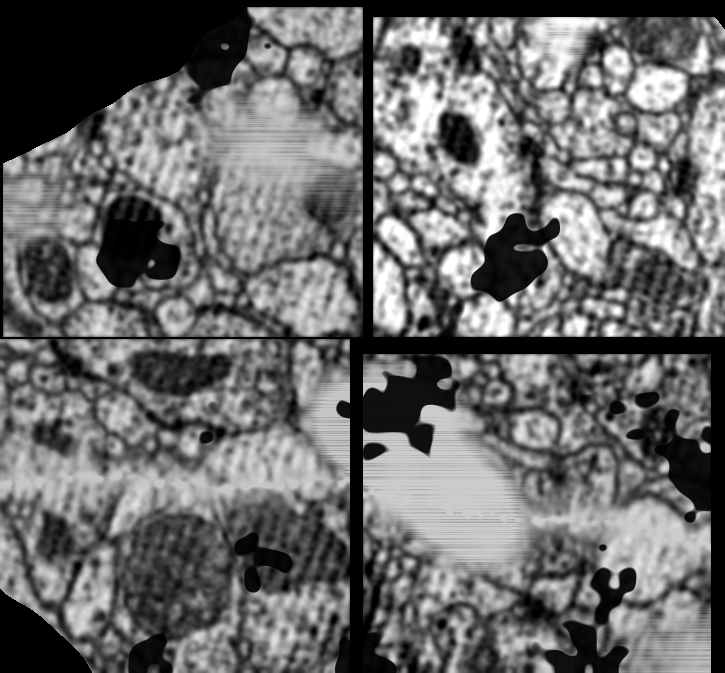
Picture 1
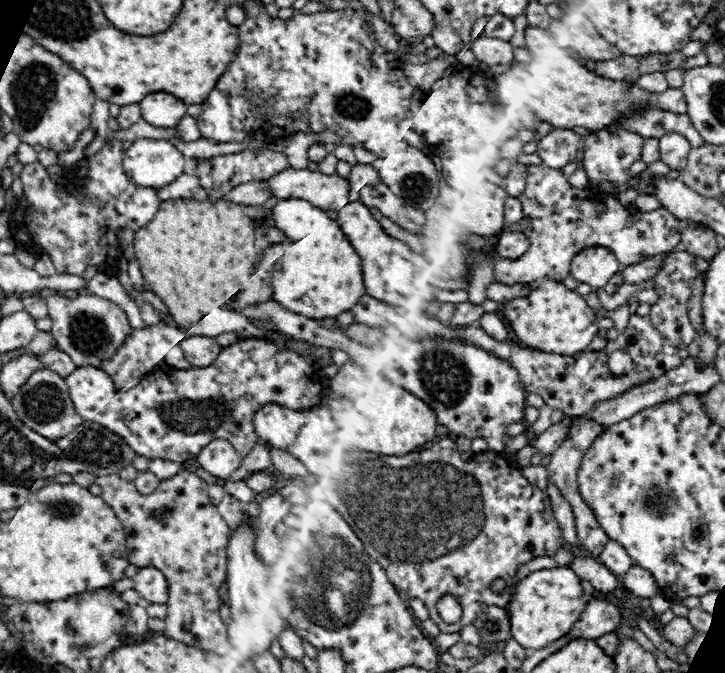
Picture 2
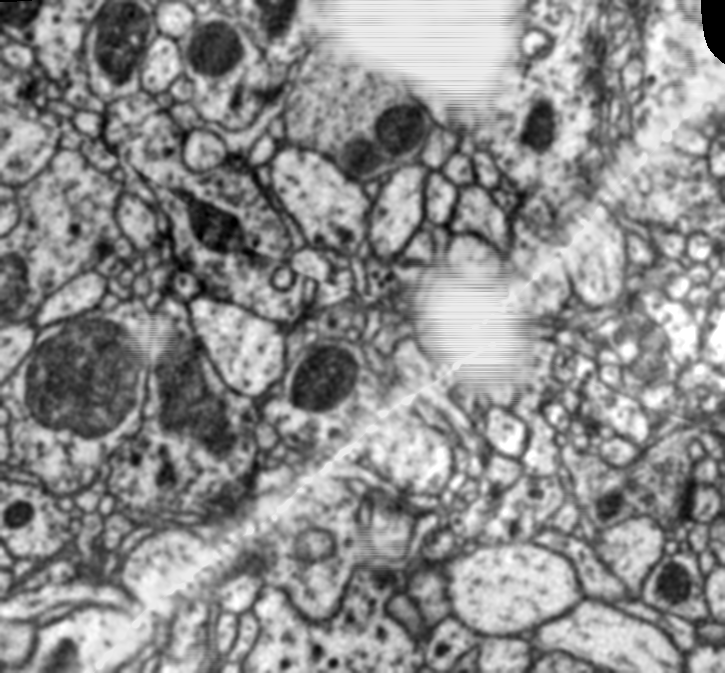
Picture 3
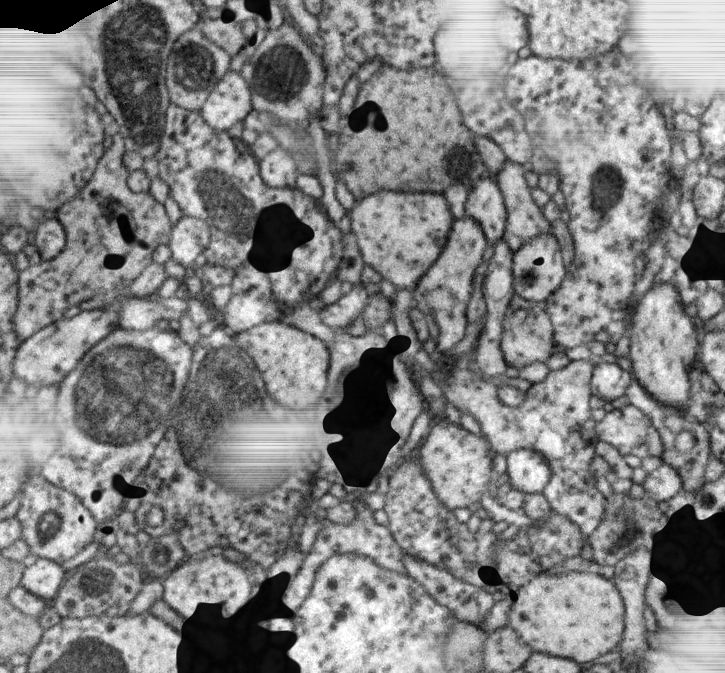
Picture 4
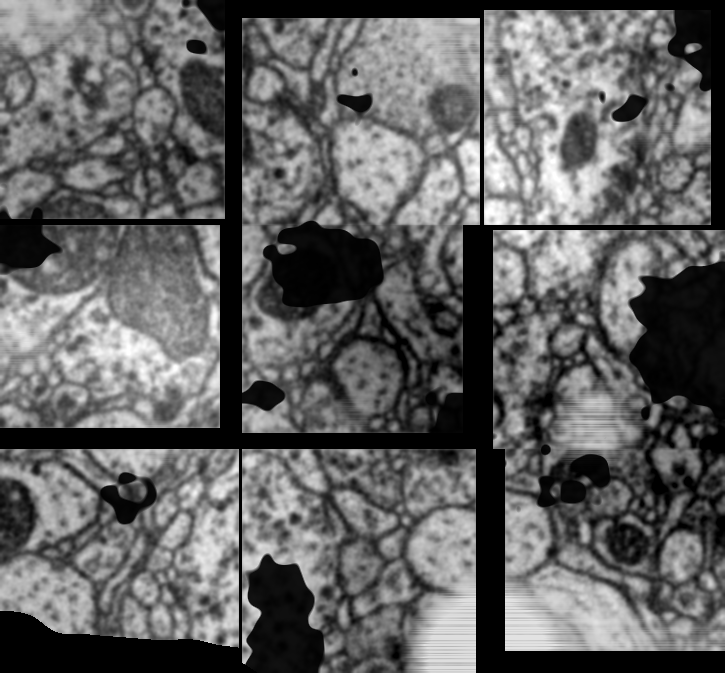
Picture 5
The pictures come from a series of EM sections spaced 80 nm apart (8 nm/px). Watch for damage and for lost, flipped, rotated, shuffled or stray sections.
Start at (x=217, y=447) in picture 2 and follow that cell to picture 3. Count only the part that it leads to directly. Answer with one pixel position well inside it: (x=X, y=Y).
(x=139, y=223)

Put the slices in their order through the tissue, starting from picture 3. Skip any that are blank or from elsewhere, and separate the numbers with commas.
3, 1, 5, 4, 2

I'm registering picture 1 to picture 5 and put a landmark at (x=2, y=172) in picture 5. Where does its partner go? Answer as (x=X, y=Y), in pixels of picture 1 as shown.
(x=74, y=562)

